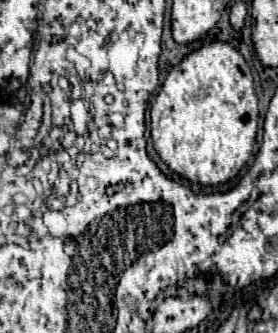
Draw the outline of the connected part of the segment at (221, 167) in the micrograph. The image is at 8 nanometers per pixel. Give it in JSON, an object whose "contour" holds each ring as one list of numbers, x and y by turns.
{"contour":[[214,41,192,51,172,71,156,95,150,111,150,137,154,151,170,167,170,171,198,185,220,185,236,177,252,155,258,129,258,99,254,79,244,57,228,43]]}

